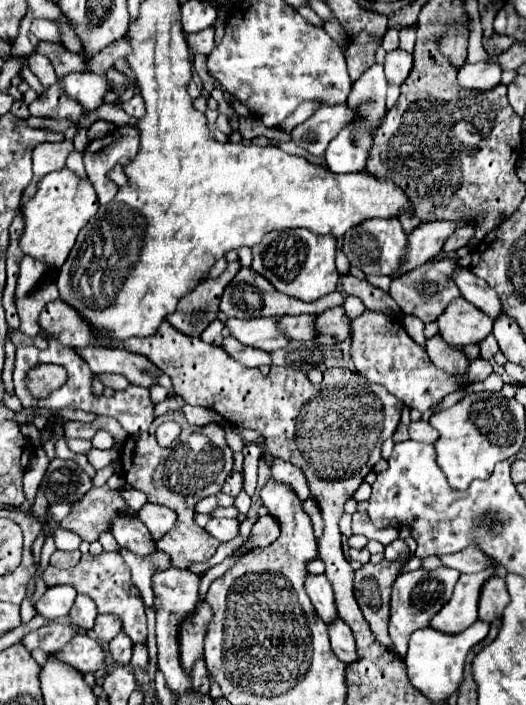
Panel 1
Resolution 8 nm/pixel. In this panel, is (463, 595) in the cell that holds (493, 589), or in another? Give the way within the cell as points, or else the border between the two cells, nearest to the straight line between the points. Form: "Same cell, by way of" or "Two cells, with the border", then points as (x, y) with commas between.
Two cells, with the border (478, 620), (478, 598), (480, 597), (481, 587), (487, 579), (494, 576)

